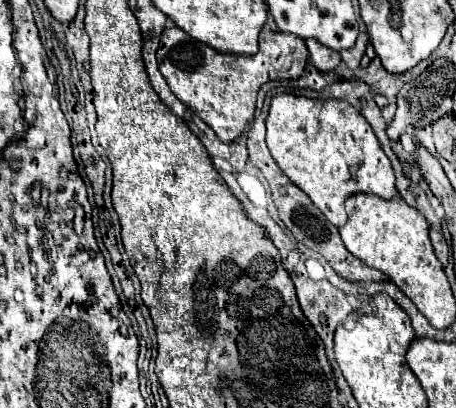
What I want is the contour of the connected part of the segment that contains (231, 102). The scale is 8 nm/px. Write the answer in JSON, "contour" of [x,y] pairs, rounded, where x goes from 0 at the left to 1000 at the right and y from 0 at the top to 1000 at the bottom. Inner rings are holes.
{"contour":[[[364,66],[342,125],[346,169],[360,184],[373,223],[425,272],[456,311],[469,316],[487,350],[504,350],[531,331],[548,287],[561,272],[566,218],[583,199],[601,194],[654,194],[675,150],[675,120],[667,96],[636,81],[596,81],[579,71],[570,81],[570,125],[553,140],[509,140],[469,125],[456,110],[408,86],[399,71]]]}

